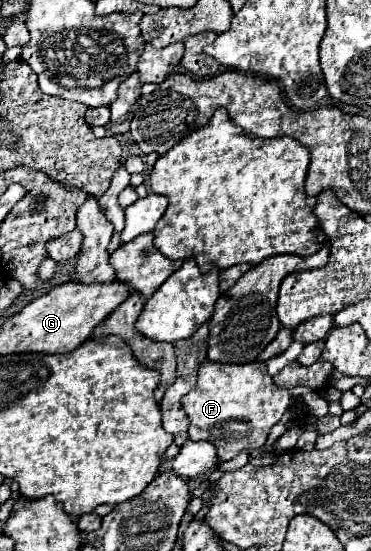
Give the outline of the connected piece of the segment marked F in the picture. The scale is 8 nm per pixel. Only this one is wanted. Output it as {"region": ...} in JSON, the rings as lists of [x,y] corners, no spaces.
{"region":[[[205,361],[205,365],[199,367],[197,385],[181,399],[181,407],[191,419],[189,439],[213,443],[217,447],[217,459],[229,461],[239,455],[239,451],[263,447],[271,427],[277,425],[291,407],[291,395],[287,389],[273,383],[263,361],[245,365]]]}

